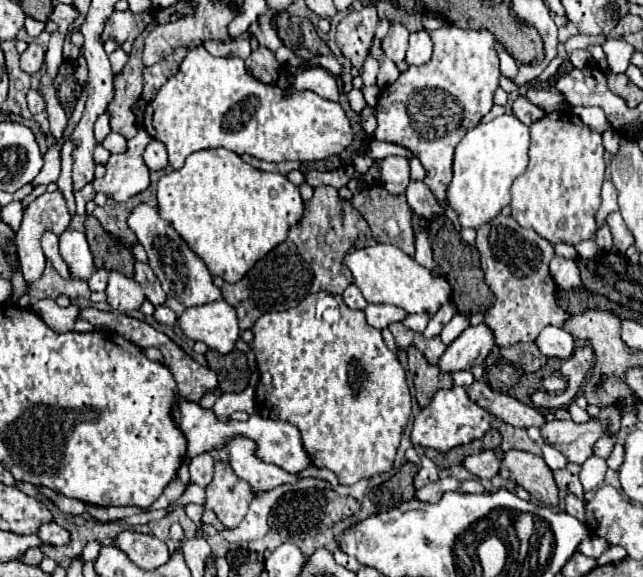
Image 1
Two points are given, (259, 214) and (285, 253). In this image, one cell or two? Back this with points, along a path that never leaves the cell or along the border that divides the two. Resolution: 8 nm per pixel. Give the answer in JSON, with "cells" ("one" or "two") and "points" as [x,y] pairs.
{"cells":"two","points":[[257,261],[262,259],[277,245],[283,243],[287,238],[288,230],[298,223]]}

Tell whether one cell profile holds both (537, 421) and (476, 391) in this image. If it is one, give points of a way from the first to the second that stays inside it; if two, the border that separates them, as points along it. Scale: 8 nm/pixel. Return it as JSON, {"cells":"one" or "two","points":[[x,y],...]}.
{"cells":"one","points":[[493,396],[482,386]]}

